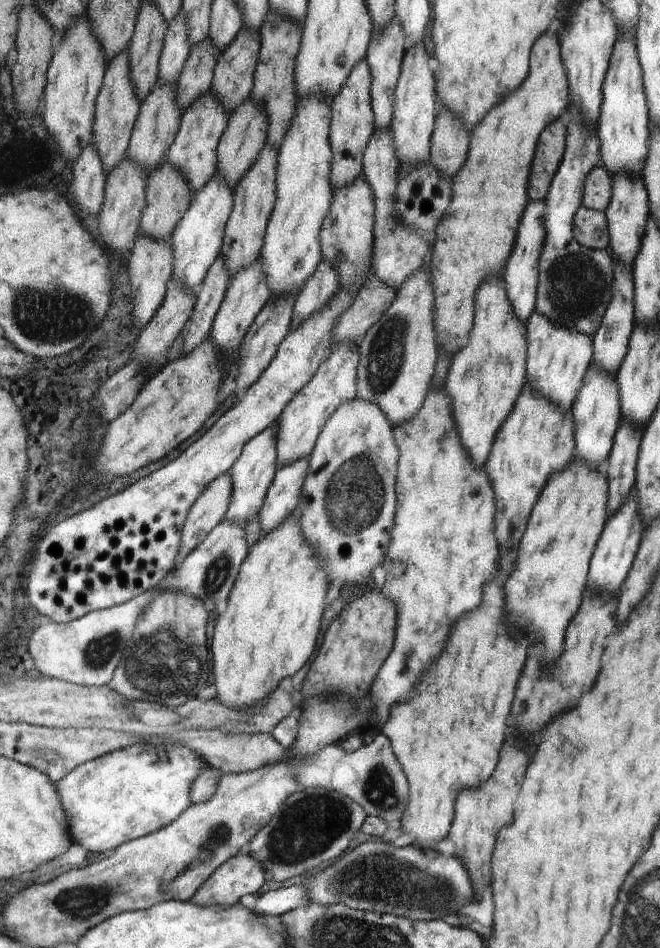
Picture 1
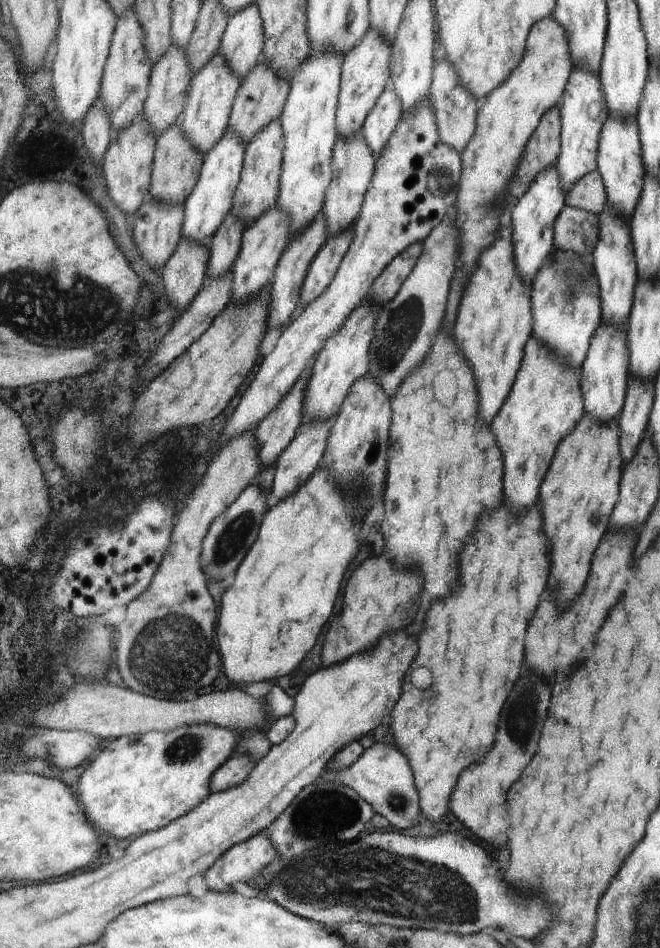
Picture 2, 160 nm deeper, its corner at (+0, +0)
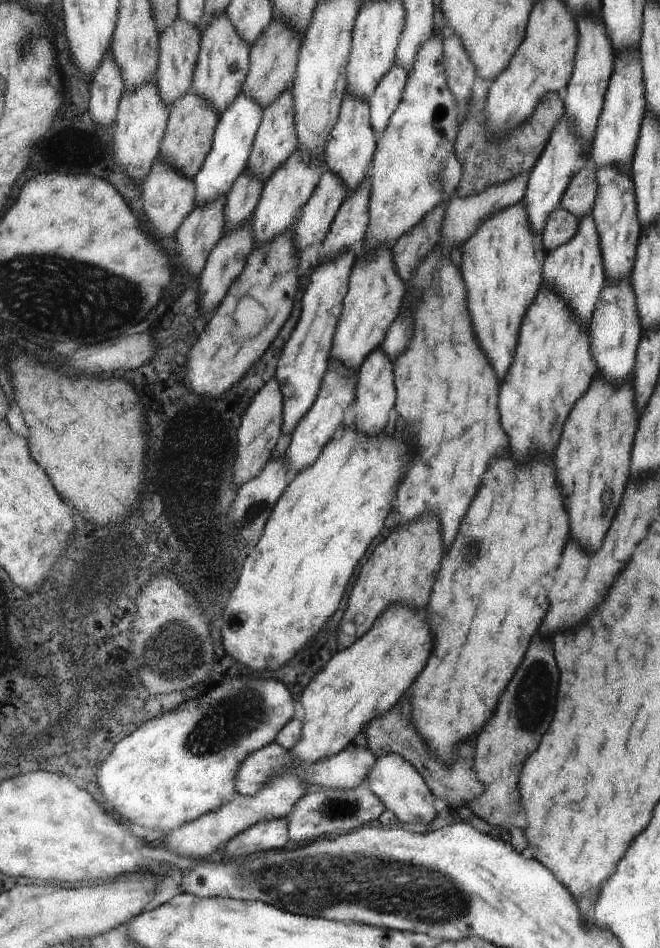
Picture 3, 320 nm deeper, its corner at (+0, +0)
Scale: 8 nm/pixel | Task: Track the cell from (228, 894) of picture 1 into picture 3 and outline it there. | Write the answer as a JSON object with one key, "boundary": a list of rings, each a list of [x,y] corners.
{"boundary":[[[273,818],[249,826],[226,843],[225,859],[238,860],[237,856],[284,848],[291,839],[287,824],[287,818]]]}

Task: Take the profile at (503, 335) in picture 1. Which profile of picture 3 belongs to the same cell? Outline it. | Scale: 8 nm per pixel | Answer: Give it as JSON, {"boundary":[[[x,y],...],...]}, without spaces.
{"boundary":[[[522,201],[490,216],[486,220],[486,224],[482,224],[482,228],[474,236],[470,236],[470,240],[466,240],[466,244],[462,244],[462,270],[466,272],[464,284],[470,284],[470,300],[468,300],[468,286],[466,286],[466,304],[470,306],[470,312],[474,312],[474,316],[470,316],[470,318],[474,318],[473,326],[478,328],[478,330],[474,330],[474,334],[479,342],[486,344],[484,346],[486,358],[493,366],[499,383],[506,378],[506,372],[510,370],[510,366],[514,362],[520,324],[523,324],[522,320],[524,320],[528,308],[532,306],[536,294],[539,294],[542,287],[541,271],[542,264],[545,263],[545,252],[542,238],[530,226],[527,207]]]}

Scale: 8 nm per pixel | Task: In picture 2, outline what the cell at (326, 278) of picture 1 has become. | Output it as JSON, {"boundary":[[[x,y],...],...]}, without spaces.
{"boundary":[[[347,226],[331,236],[318,251],[306,273],[299,299],[302,304],[316,300],[336,276],[338,267],[353,239],[353,226]]]}

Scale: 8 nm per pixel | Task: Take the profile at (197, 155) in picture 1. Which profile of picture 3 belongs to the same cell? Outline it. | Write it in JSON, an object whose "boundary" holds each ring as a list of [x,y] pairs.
{"boundary":[[[226,11],[214,15],[201,35],[200,58],[197,59],[190,90],[204,97],[221,114],[244,88],[249,74],[251,48],[249,42],[238,34]]]}

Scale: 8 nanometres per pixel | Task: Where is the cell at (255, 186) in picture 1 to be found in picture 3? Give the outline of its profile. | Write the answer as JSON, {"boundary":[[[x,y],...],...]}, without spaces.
{"boundary":[[[292,88],[288,91],[282,94],[278,100],[273,100],[272,104],[268,105],[266,108],[264,108],[264,116],[262,116],[262,124],[257,132],[256,140],[253,144],[253,150],[251,152],[251,155],[249,156],[249,164],[247,165],[246,170],[250,171],[251,173],[256,173],[262,180],[264,180],[263,184],[265,183],[265,180],[268,177],[271,177],[274,171],[277,171],[279,168],[282,168],[284,164],[286,164],[286,160],[290,158],[294,154],[295,151],[298,149],[298,137],[297,132],[294,130],[294,97],[292,96]]]}

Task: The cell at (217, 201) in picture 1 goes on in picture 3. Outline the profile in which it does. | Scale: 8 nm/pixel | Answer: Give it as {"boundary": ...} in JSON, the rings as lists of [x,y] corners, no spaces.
{"boundary":[[[241,93],[220,114],[220,122],[213,136],[212,148],[204,166],[193,178],[195,182],[195,207],[211,203],[215,198],[226,196],[249,164],[257,132],[262,124],[263,108],[246,93]]]}

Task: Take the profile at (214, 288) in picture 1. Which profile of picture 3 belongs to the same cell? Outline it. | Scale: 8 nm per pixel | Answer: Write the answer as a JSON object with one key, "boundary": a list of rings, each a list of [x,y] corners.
{"boundary":[[[242,171],[238,180],[228,191],[225,200],[225,216],[227,224],[224,231],[235,229],[244,221],[250,220],[263,191],[263,182],[256,173]]]}

